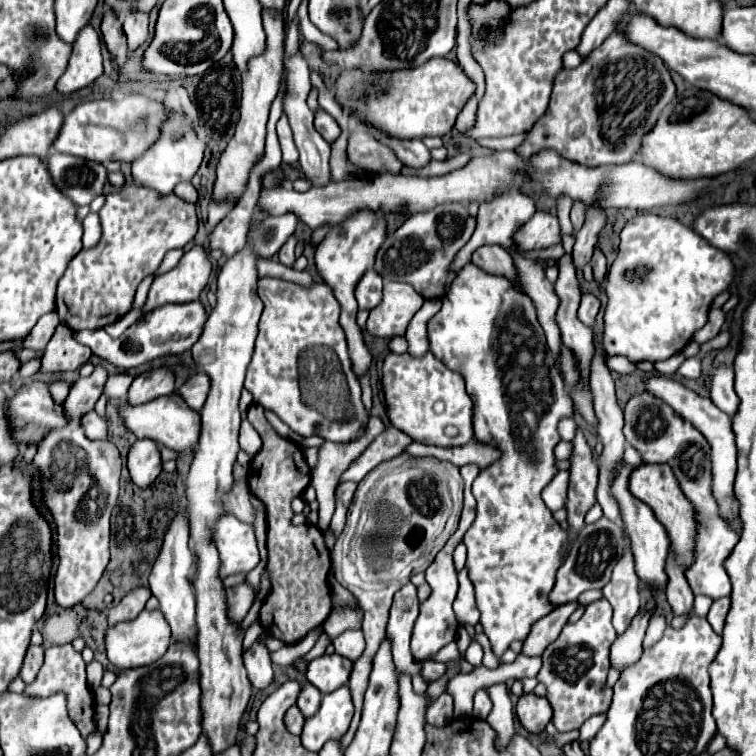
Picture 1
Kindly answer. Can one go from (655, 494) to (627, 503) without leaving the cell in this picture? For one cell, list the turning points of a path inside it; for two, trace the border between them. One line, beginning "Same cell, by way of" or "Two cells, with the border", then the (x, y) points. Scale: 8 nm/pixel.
Two cells, with the border (635, 468), (634, 472), (630, 475), (630, 491), (634, 494), (634, 497), (643, 501), (652, 509), (656, 519), (664, 525), (668, 532)

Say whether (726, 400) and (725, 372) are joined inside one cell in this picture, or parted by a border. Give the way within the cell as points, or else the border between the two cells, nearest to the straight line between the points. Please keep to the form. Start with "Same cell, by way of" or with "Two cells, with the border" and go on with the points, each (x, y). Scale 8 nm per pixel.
Same cell, by way of (718, 390)

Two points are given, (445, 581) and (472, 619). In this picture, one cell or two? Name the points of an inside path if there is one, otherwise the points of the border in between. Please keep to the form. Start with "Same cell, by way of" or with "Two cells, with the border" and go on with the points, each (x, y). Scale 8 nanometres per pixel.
Two cells, with the border (457, 572), (459, 589), (453, 604), (453, 610), (455, 613), (455, 618), (458, 620), (459, 626)

